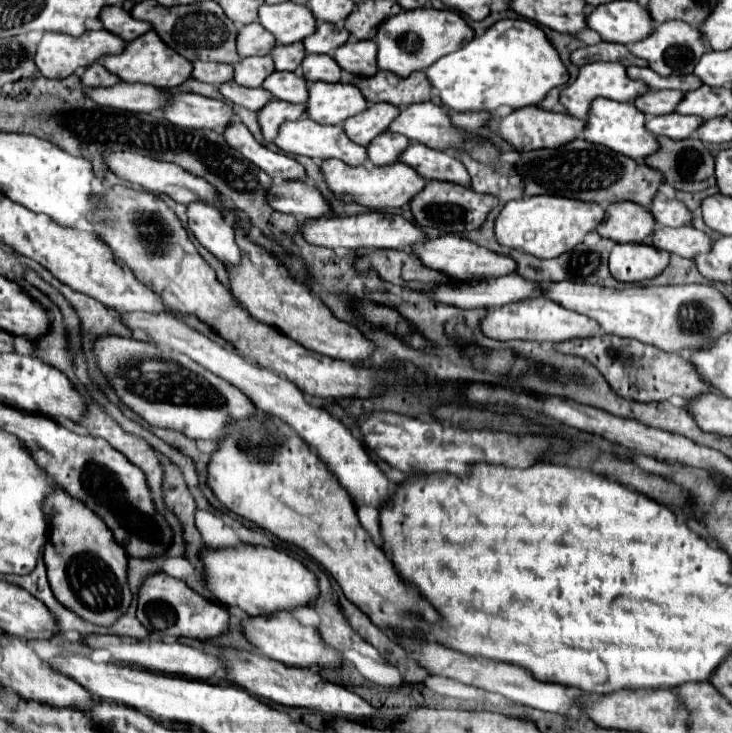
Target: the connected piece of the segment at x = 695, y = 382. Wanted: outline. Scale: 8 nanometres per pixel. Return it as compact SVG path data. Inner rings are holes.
M597 335L597 337L583 337L583 339L567 339L561 343L553 343L553 349L565 355L577 355L587 359L591 365L599 369L599 373L605 377L609 387L625 399L635 401L665 401L673 395L681 395L689 399L691 395L697 397L699 393L707 391L707 385L699 381L699 375L695 369L691 369L689 361L683 361L679 355L665 353L661 349L655 349L653 345L641 343L637 339L619 337L619 335Z

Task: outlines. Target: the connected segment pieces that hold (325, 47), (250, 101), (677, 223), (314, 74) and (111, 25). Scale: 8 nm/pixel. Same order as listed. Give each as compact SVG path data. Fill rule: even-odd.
M319 23L315 33L303 39L303 45L307 53L333 53L347 39L349 39L349 33L341 25Z
M227 81L217 89L223 95L223 99L251 111L259 111L271 99L271 93L267 93L263 87L241 87L241 85L235 85L233 81Z
M657 193L653 197L651 213L655 221L665 227L683 227L683 225L689 225L691 221L689 209L677 199L667 199L663 193Z
M305 55L299 73L307 83L315 81L337 83L341 79L341 67L335 63L331 55Z
M121 5L103 7L99 19L107 31L121 37L123 41L131 41L131 39L135 39L135 37L139 37L151 29L151 25L133 19Z

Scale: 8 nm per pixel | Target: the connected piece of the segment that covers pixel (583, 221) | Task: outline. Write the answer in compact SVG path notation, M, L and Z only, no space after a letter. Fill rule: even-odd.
M535 195L509 201L495 219L495 241L503 247L521 249L539 259L553 259L571 251L583 241L585 233L593 231L603 219L603 207L597 203L583 203L567 197Z

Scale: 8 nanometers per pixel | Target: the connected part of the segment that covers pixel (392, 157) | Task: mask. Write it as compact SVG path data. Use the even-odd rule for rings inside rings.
M383 131L367 145L367 159L375 165L395 163L397 155L403 151L403 147L407 147L407 143L409 143L407 137L399 133Z

